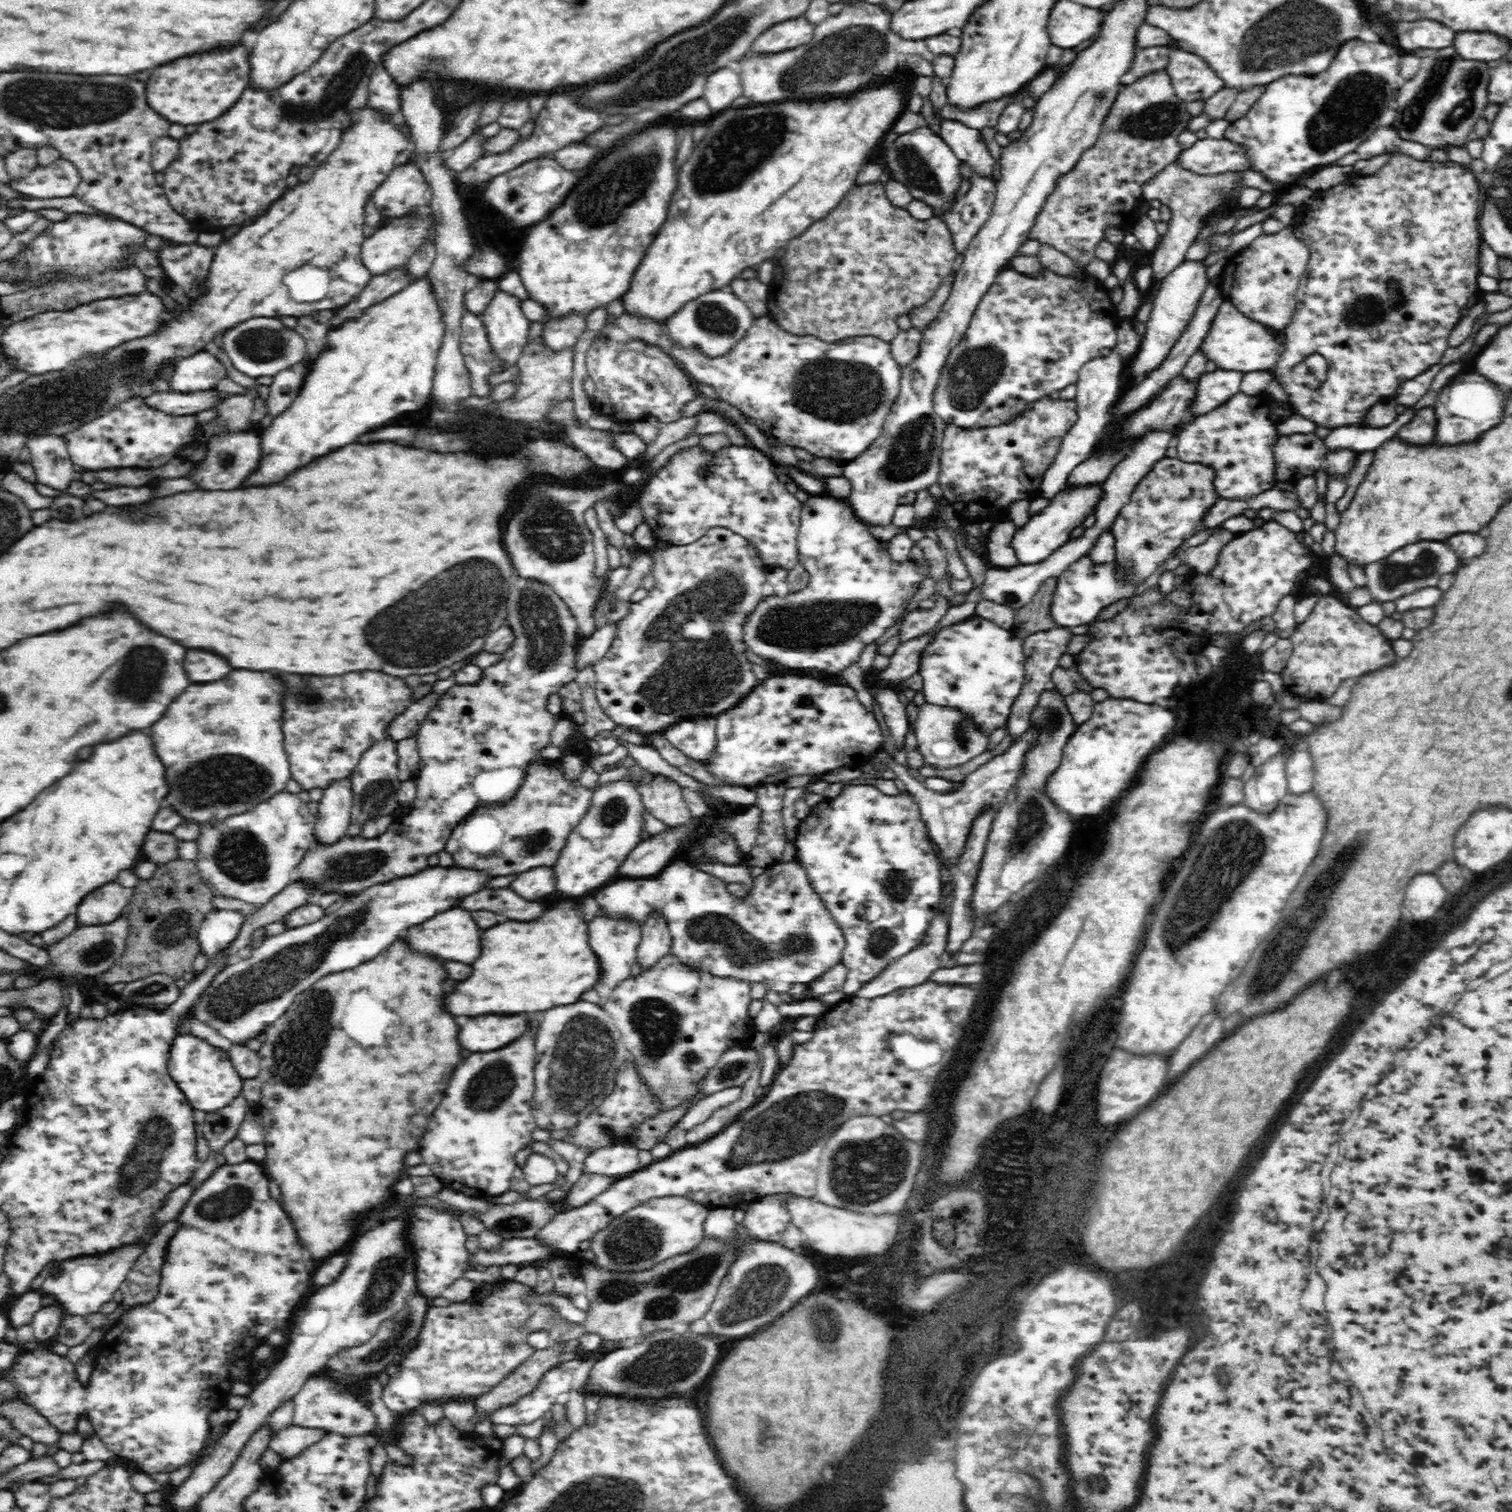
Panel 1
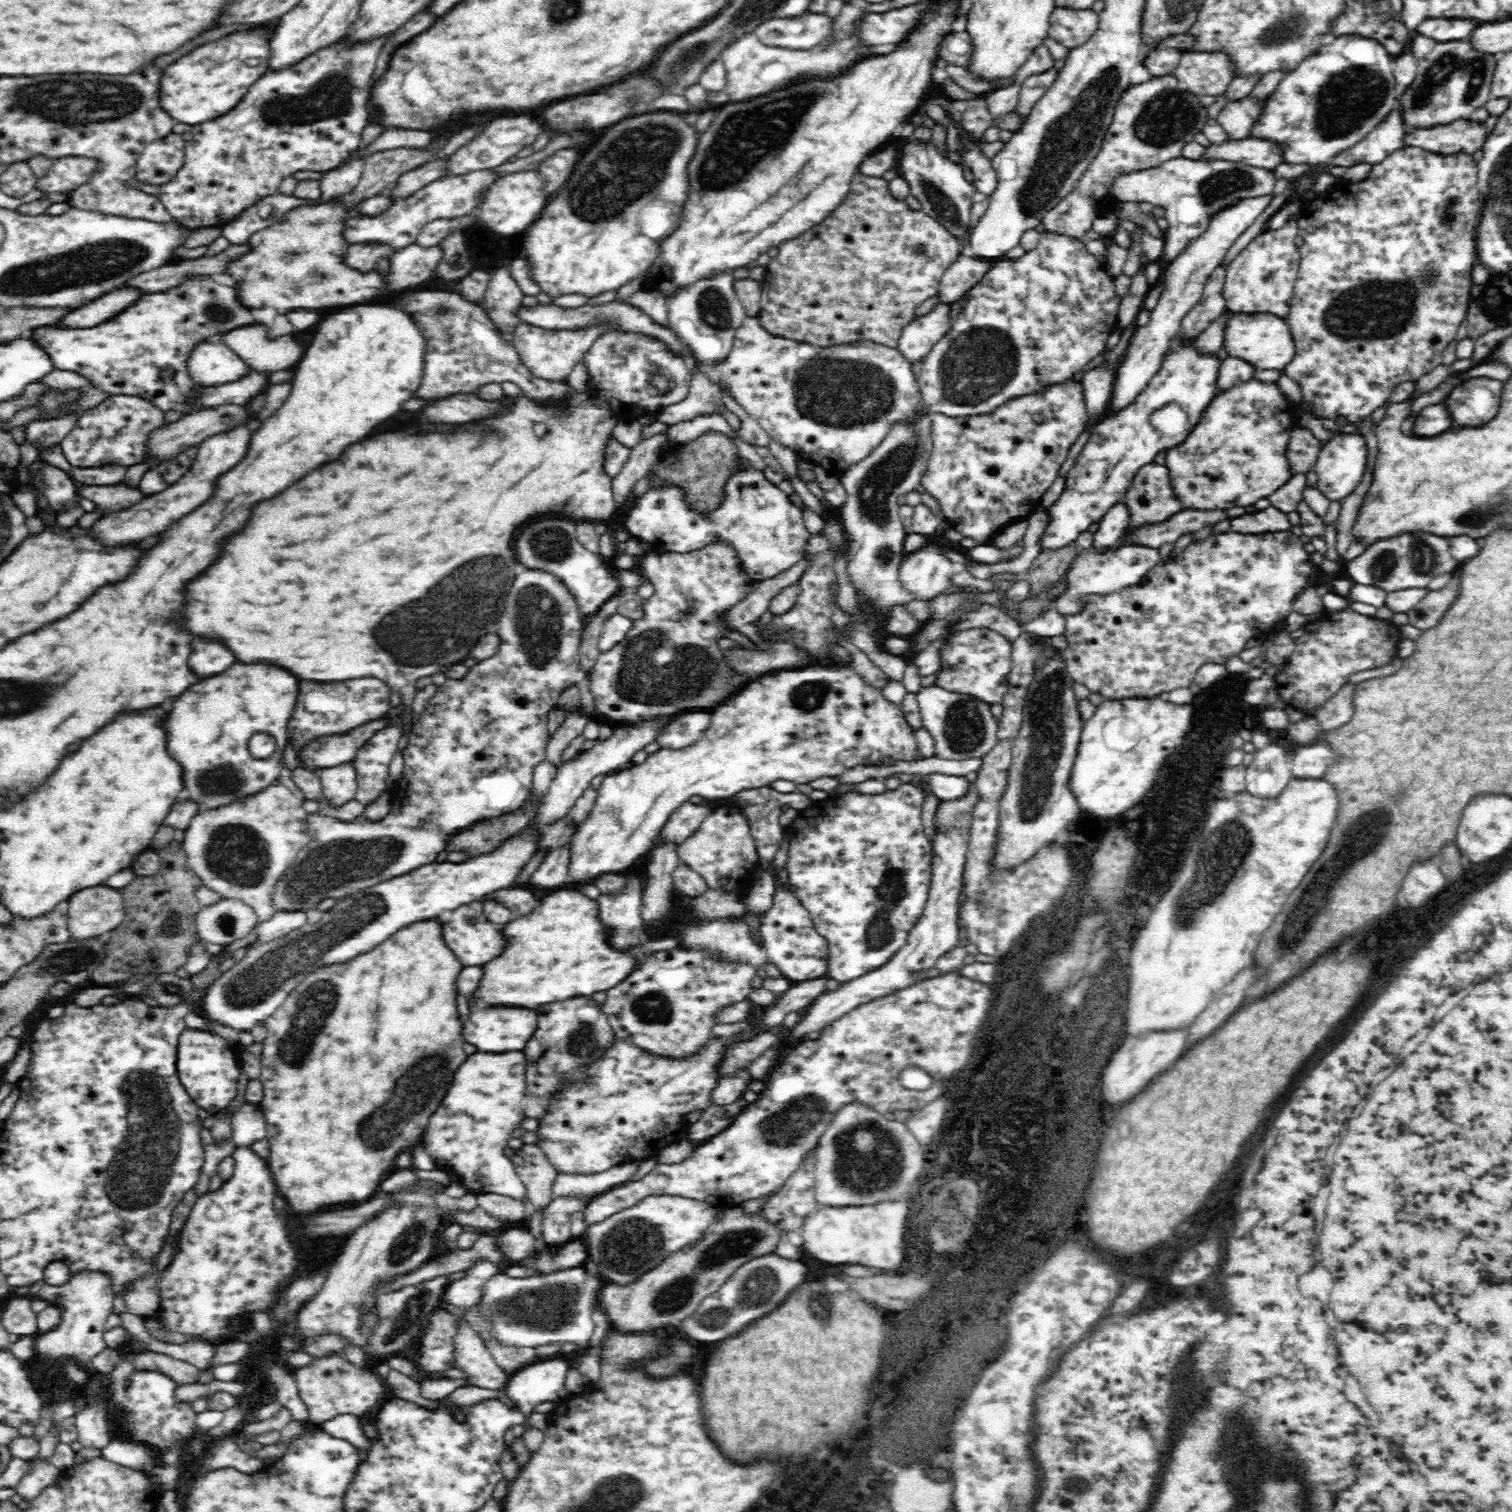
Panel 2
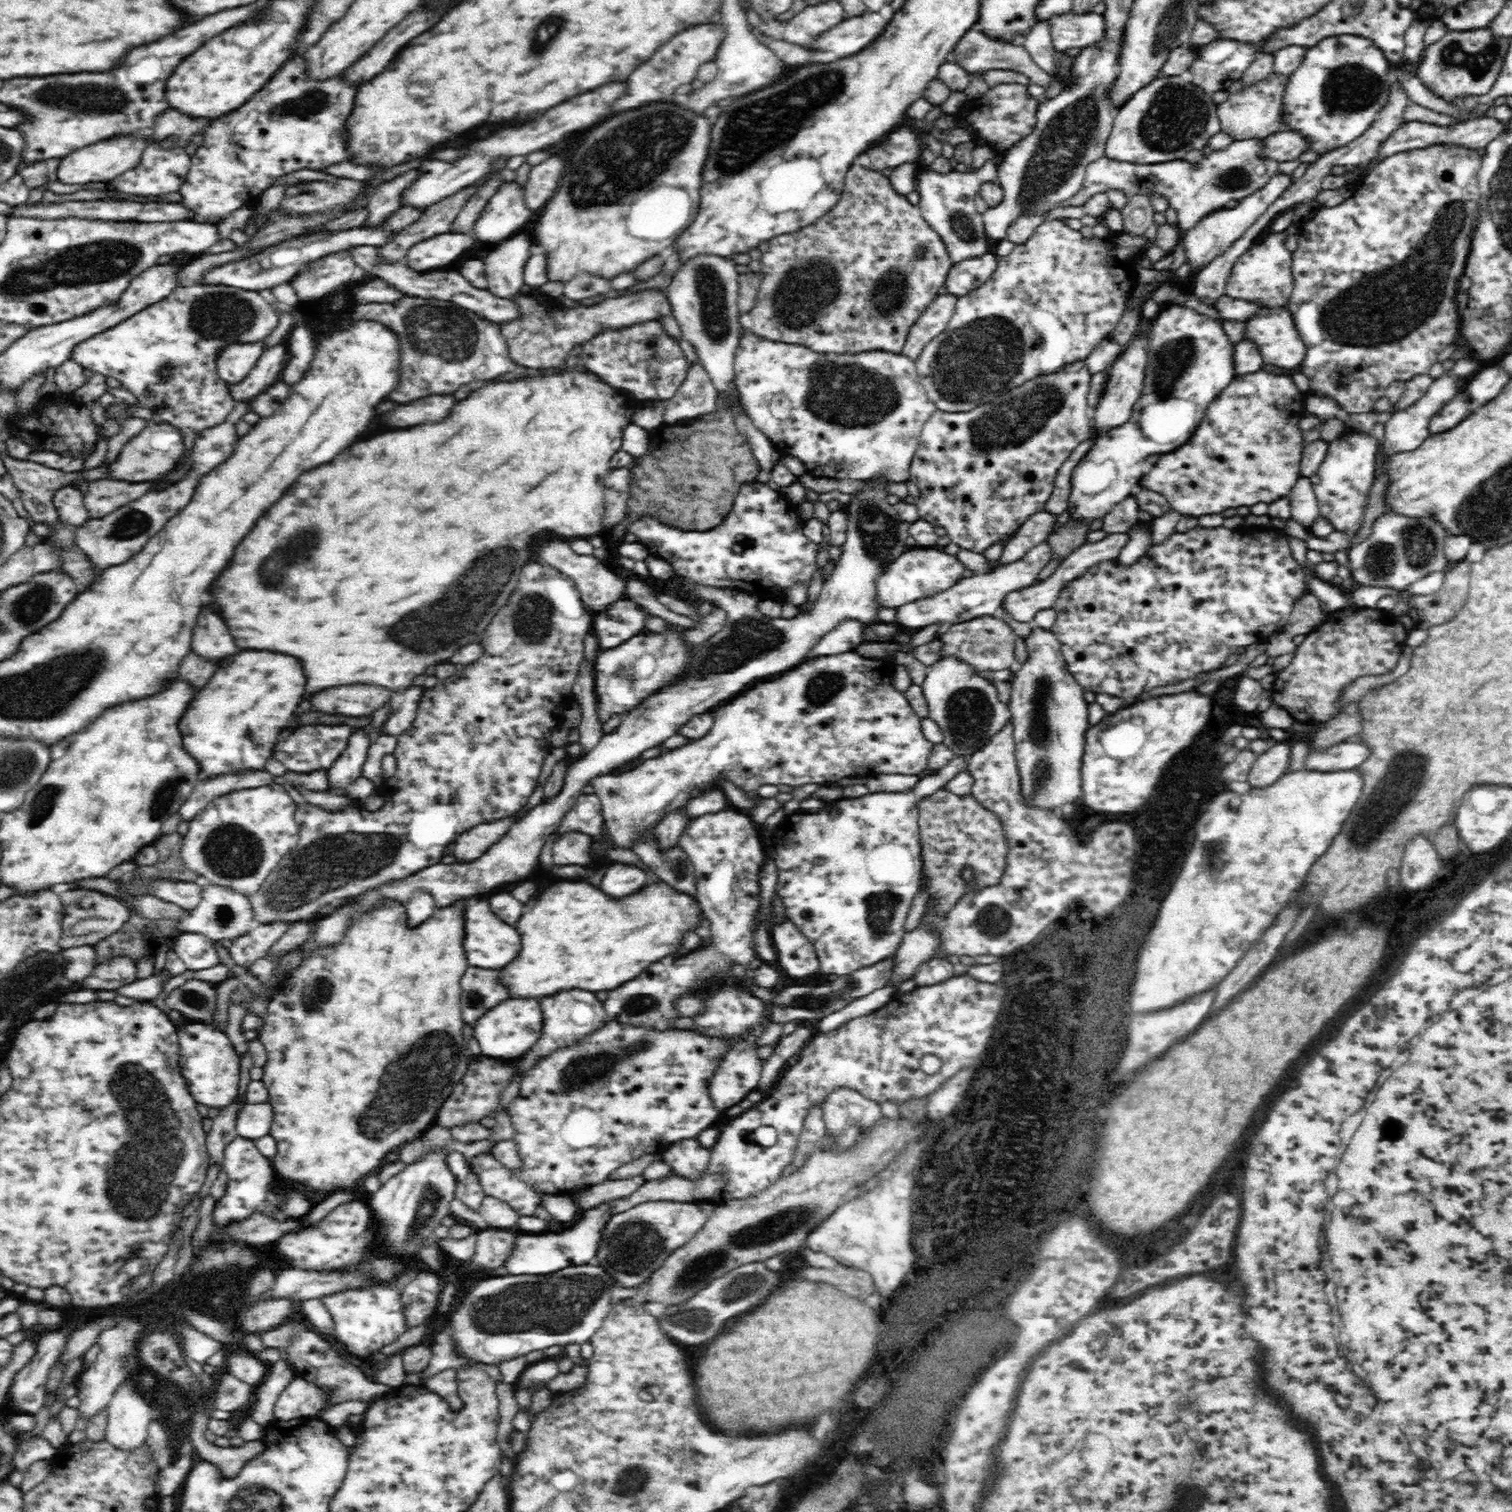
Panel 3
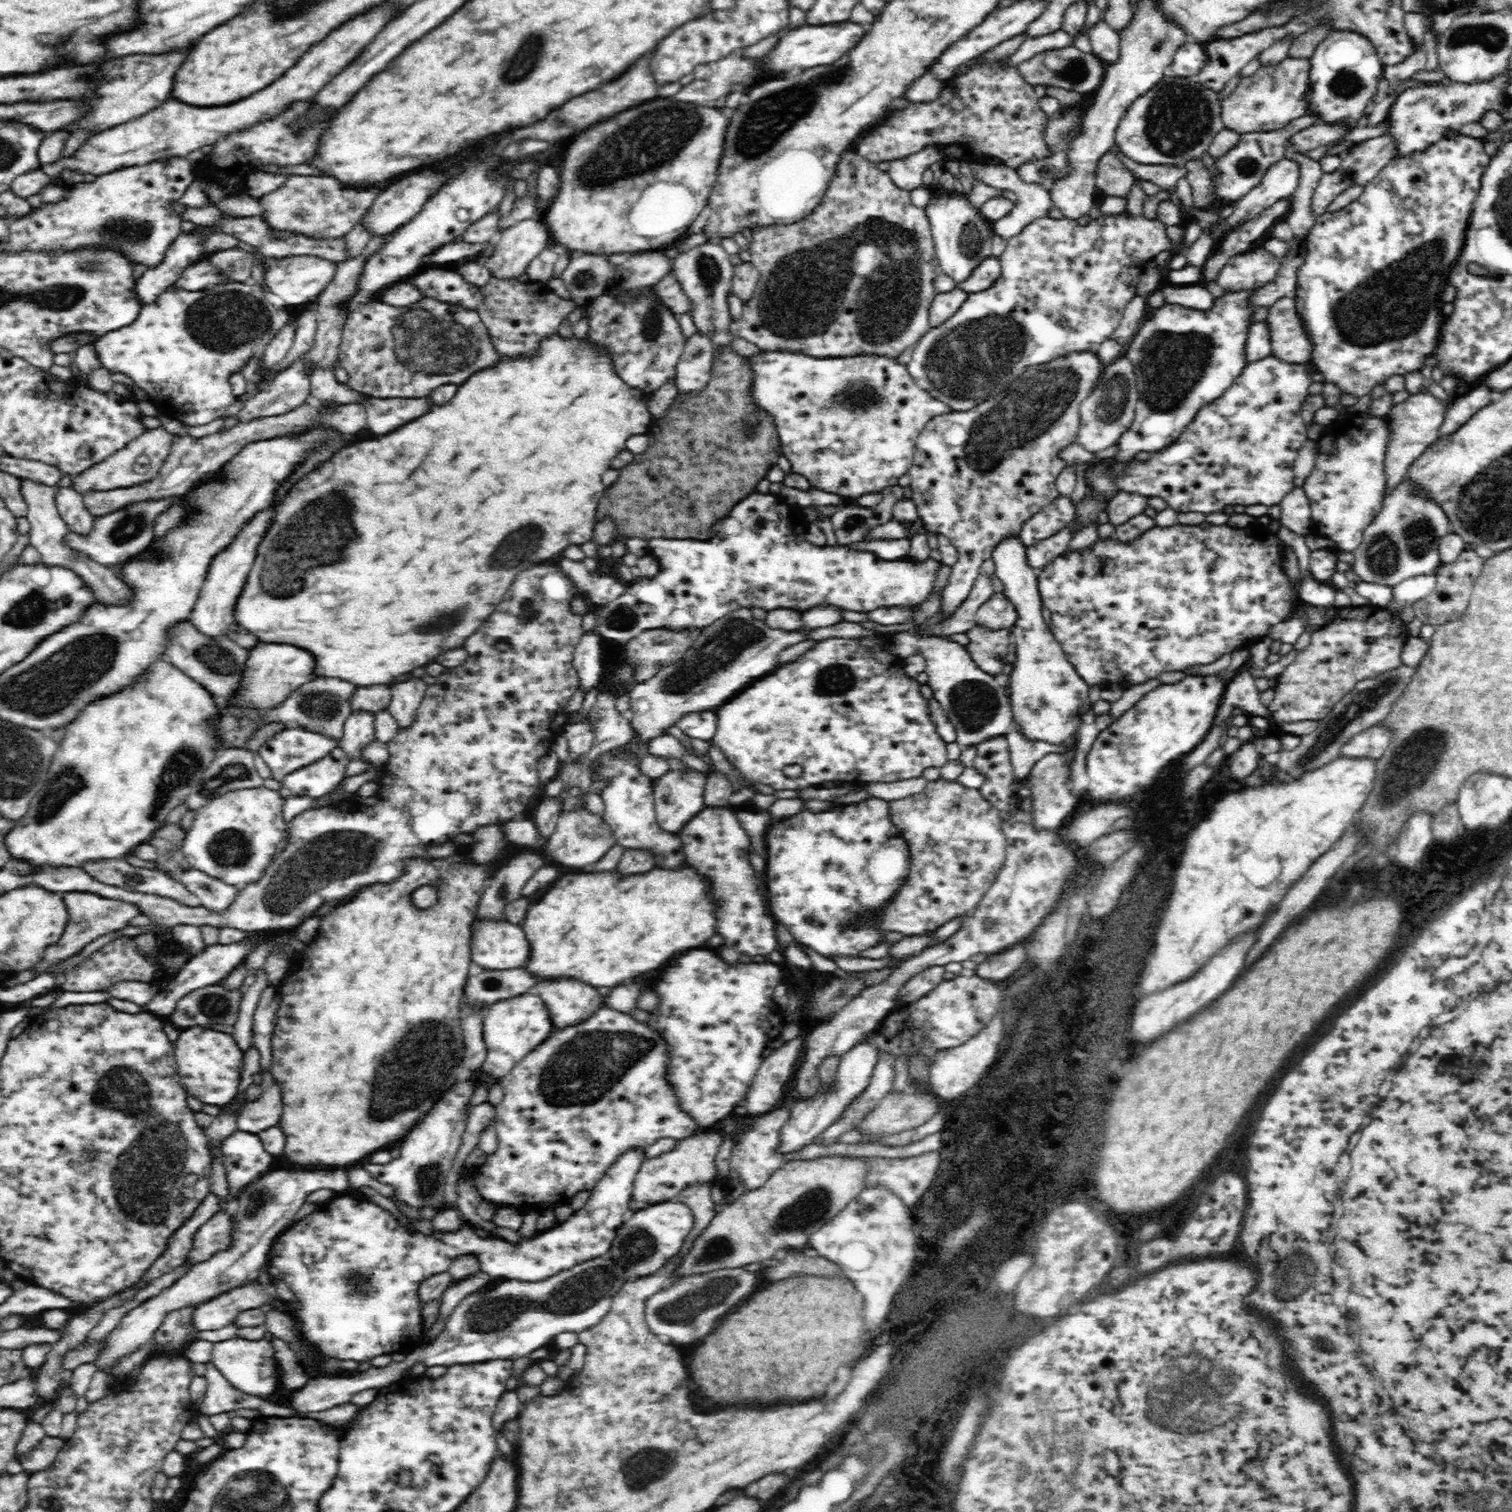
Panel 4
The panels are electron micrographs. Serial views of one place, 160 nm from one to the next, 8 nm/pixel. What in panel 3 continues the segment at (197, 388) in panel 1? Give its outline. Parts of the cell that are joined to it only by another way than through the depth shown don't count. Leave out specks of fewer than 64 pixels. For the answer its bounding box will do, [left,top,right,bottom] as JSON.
[215,340,266,384]

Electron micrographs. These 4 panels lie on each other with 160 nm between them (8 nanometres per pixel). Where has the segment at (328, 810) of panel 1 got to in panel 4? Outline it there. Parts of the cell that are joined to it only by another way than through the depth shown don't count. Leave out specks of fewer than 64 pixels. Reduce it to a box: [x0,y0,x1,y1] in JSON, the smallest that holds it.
[339,712,375,760]

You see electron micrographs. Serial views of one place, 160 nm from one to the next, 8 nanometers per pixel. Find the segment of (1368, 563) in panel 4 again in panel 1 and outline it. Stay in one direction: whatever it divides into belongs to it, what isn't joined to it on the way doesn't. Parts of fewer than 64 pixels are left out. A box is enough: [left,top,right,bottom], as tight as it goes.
[1364,540,1459,602]

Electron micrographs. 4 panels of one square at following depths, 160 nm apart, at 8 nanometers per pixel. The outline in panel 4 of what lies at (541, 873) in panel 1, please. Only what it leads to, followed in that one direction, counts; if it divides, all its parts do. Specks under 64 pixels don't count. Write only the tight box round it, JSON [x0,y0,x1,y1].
[549,803,616,870]

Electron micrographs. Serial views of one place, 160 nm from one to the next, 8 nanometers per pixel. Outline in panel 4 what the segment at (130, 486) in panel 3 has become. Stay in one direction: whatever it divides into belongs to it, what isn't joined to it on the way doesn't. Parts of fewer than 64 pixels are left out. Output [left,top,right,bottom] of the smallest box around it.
[83,401,368,517]

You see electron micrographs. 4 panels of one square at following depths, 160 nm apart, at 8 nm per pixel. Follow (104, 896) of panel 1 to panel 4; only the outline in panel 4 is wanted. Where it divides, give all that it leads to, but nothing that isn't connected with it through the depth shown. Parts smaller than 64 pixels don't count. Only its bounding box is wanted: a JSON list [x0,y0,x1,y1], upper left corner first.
[32,892,141,972]

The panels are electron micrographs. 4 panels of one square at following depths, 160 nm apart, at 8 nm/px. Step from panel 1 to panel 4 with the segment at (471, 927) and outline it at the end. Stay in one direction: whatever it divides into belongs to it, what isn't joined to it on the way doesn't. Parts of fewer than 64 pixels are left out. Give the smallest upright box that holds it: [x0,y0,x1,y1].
[472,920,526,970]

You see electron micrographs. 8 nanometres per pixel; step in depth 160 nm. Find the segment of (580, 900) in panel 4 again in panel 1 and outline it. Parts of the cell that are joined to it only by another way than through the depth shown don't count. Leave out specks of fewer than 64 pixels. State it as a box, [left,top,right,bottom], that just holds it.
[442,902,598,1016]

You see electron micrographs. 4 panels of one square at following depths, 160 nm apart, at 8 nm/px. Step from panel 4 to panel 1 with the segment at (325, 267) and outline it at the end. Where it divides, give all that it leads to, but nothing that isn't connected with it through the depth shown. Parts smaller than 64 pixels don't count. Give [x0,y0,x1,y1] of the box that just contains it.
[360,210,436,275]

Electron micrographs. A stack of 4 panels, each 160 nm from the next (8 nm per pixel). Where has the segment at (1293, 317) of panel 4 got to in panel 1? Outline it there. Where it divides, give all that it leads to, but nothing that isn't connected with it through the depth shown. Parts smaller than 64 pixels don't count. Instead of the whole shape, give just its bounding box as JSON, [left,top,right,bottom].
[1198,300,1283,372]

